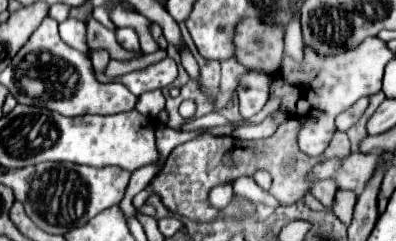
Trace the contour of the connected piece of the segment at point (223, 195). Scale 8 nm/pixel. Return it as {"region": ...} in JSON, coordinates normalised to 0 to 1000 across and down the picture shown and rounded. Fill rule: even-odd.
{"region":[[[576,759],[535,776],[535,801],[525,801],[525,834],[545,867],[571,867],[581,842],[581,817],[586,817],[586,768],[576,768]]]}

